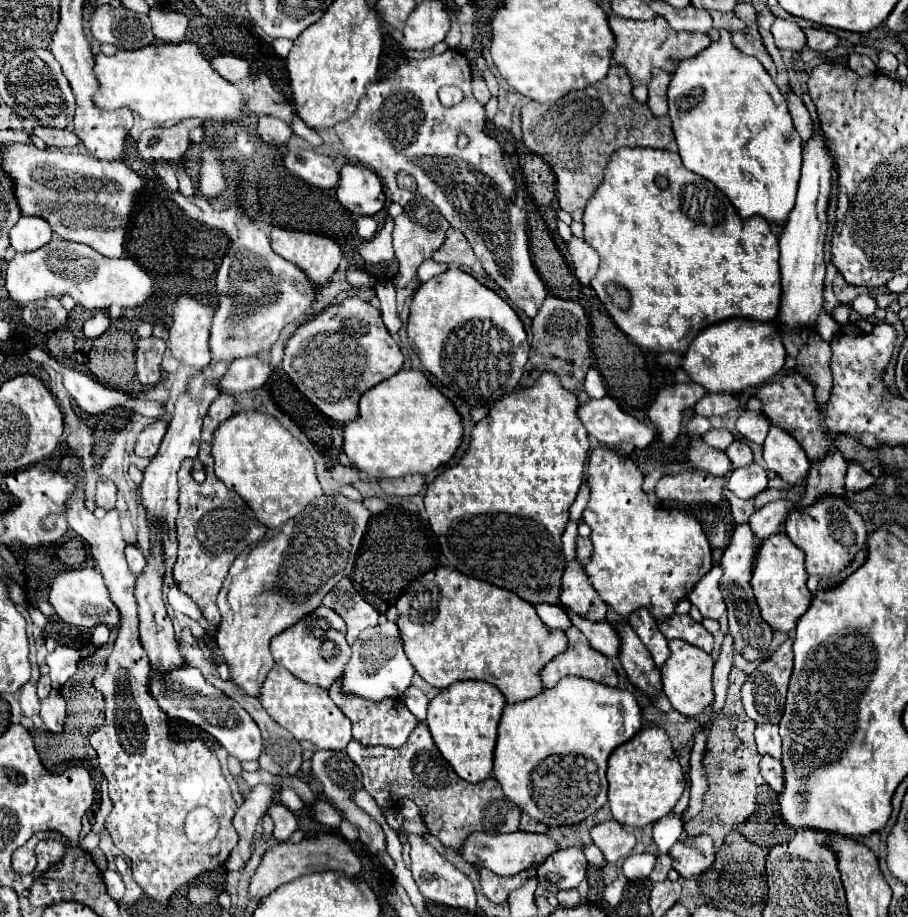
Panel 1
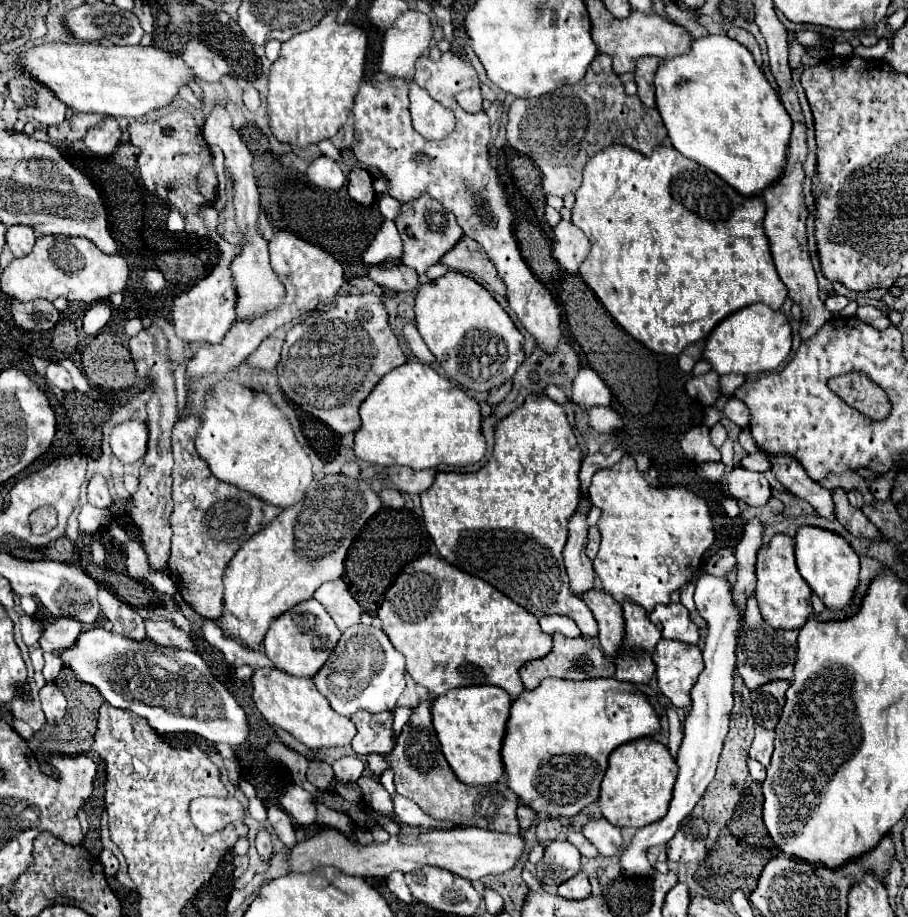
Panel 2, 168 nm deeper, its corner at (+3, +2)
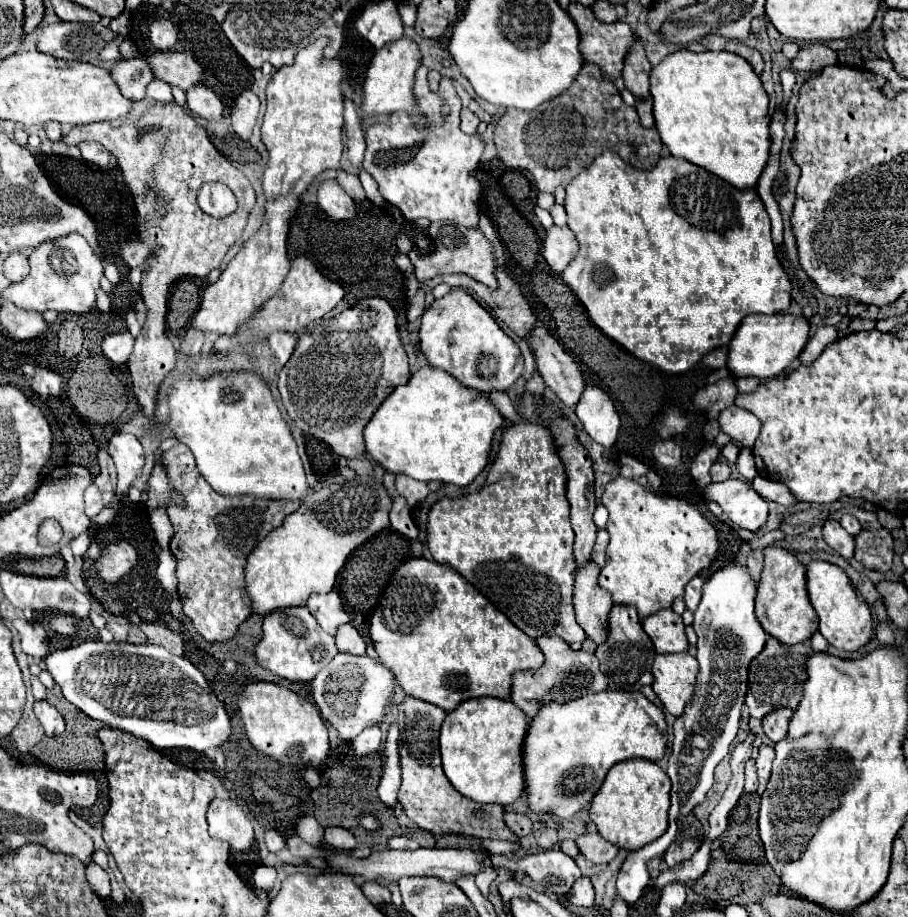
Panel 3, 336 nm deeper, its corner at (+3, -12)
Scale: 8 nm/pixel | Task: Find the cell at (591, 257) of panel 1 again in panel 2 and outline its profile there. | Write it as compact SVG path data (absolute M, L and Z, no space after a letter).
M562 220L554 228L554 244L552 254L556 262L570 274L578 274L580 264L590 252L590 242L586 240L584 232L580 232L572 222Z

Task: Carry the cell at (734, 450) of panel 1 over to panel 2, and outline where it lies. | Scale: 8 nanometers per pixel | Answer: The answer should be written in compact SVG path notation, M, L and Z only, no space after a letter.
M756 452L756 454L746 454L746 456L740 460L740 466L742 466L742 468L748 468L748 470L764 472L764 470L770 468L770 462L768 462L768 458L766 458L762 452Z

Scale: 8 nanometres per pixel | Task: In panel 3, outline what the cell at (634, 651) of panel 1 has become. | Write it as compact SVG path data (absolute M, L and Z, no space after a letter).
M588 560L586 566L576 570L576 582L574 582L574 610L576 620L584 628L584 632L598 644L604 642L604 624L608 620L608 610L612 608L612 598L608 590L602 590L598 586L600 568L596 562Z

